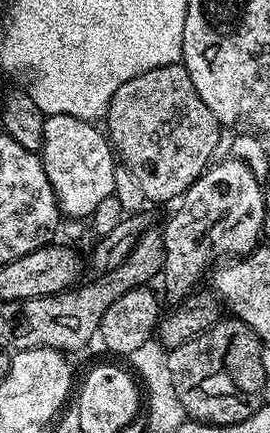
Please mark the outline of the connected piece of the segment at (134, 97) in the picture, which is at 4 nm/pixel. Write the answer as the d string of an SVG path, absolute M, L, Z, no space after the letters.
M180 62L146 70L138 74L138 78L130 78L130 82L122 82L122 86L114 90L114 98L110 98L107 124L106 135L113 153L134 176L148 202L175 201L183 196L188 187L213 163L214 146L218 146L218 138L222 135L218 118L214 118L214 114L210 114L210 106L198 98L198 90L194 90L194 82L190 82L190 74Z

